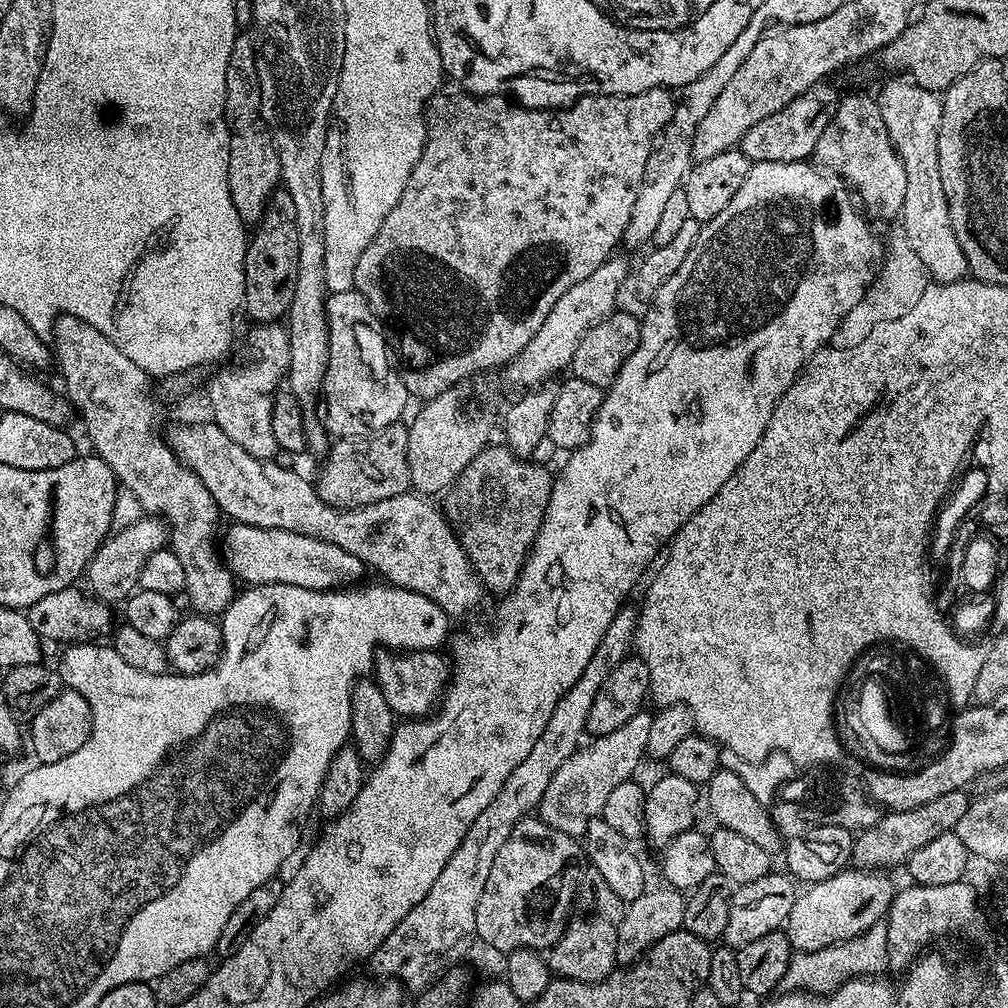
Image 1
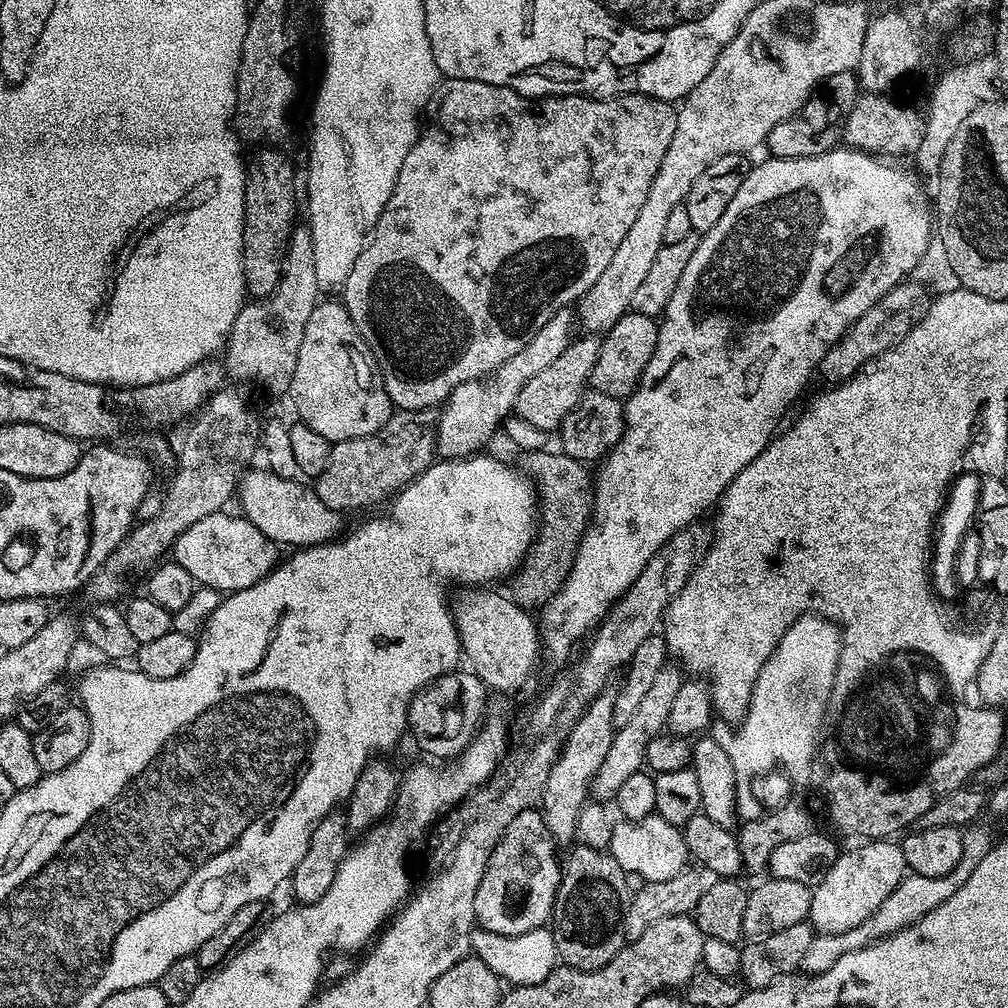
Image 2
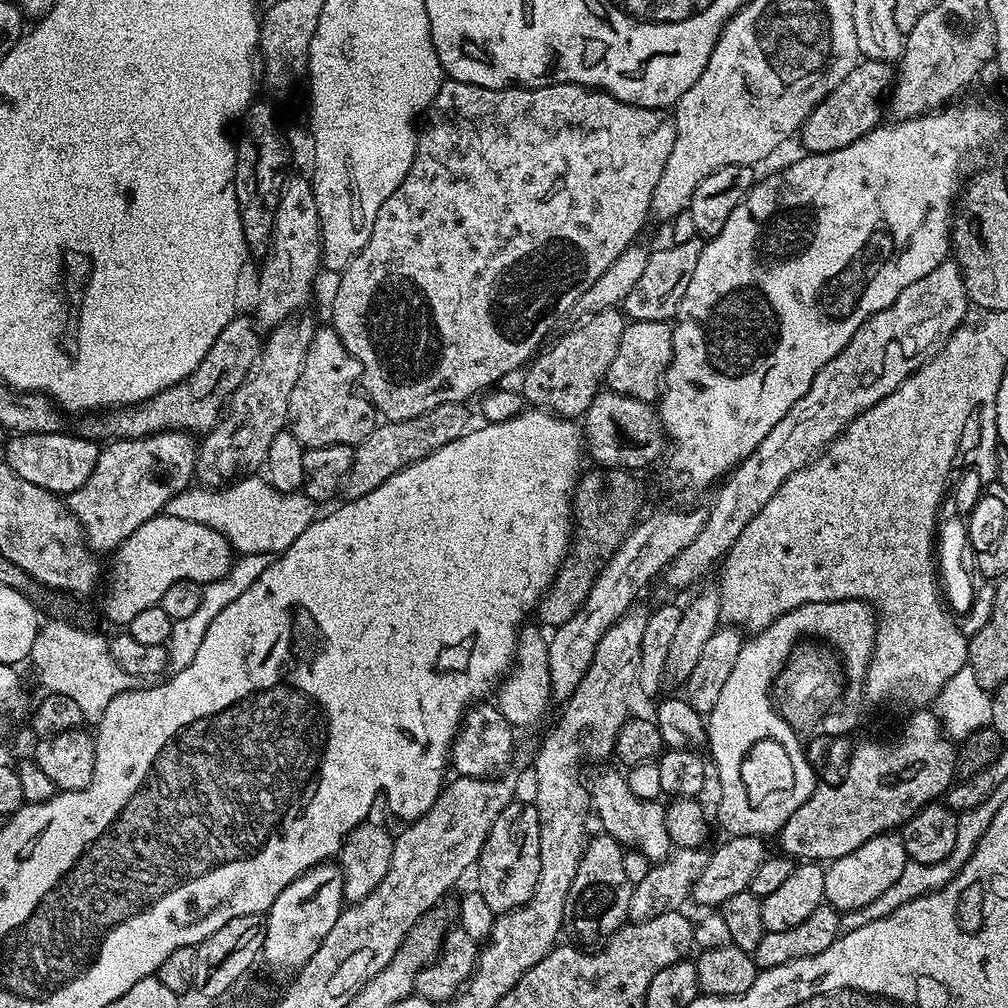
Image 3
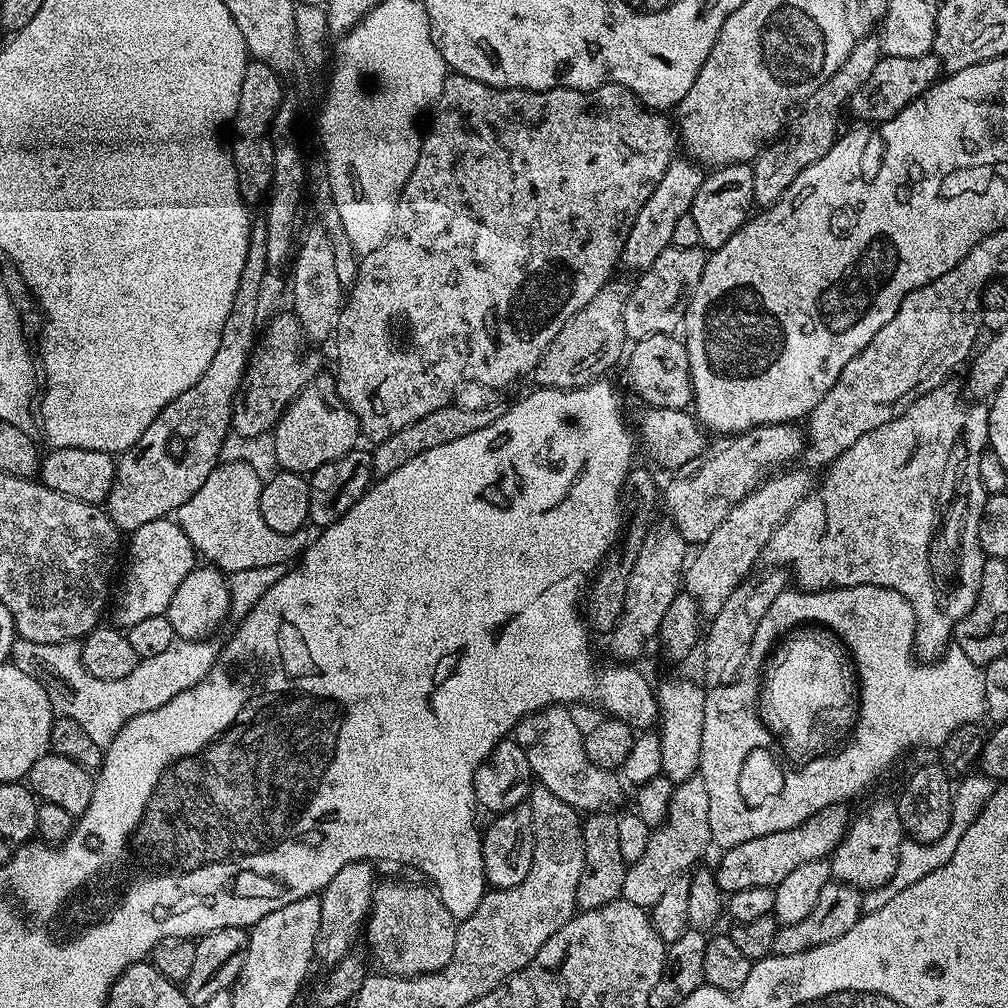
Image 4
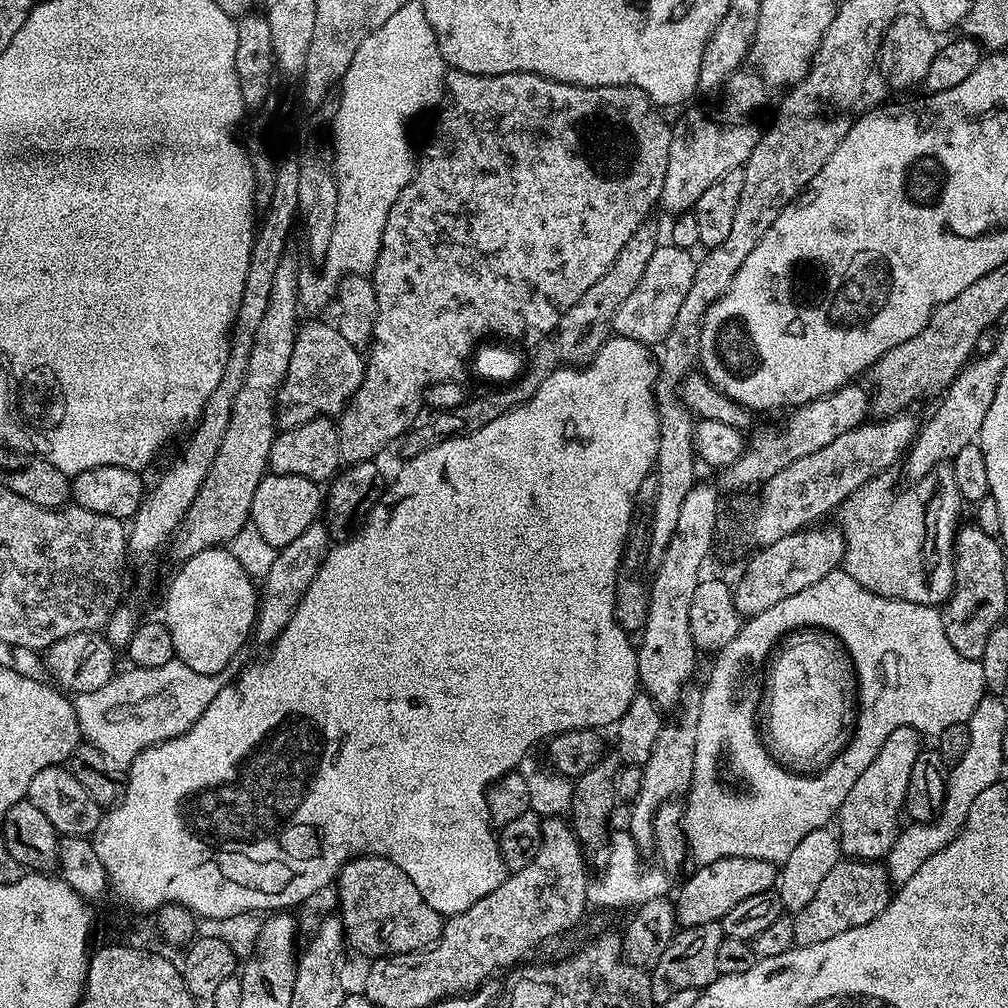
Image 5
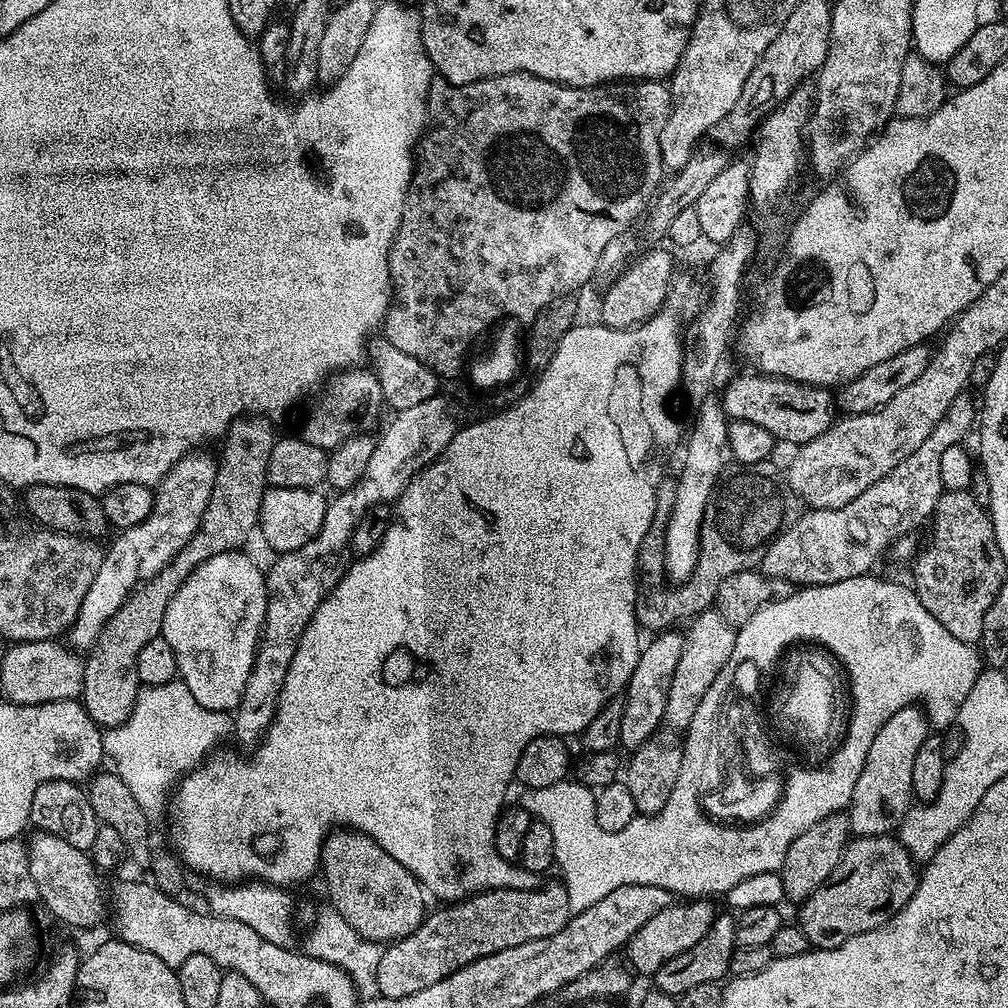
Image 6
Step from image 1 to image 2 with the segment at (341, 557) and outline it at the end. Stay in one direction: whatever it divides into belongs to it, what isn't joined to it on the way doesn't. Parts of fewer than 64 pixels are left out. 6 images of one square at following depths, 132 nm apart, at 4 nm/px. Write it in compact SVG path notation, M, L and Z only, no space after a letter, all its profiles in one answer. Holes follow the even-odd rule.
M221 510L202 518L202 522L194 522L194 526L185 530L170 549L171 555L176 555L173 556L175 563L181 564L196 579L197 585L221 594L254 586L278 564L278 545L243 515L235 515Z

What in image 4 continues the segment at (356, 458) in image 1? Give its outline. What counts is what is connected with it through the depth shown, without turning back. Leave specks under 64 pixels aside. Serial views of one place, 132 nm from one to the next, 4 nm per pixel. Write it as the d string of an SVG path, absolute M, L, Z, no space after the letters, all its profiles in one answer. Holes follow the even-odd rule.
M450 403L444 408L426 414L426 418L418 418L418 422L397 432L392 432L390 438L379 441L371 449L373 477L383 478L394 474L394 470L406 466L406 462L410 462L410 458L414 458L426 450L434 450L434 446L442 446L446 442L458 442L458 438L466 438L466 434L474 434L474 430L482 430L482 426L490 426L500 417L501 411L499 403L482 410L464 410L460 409L456 403Z

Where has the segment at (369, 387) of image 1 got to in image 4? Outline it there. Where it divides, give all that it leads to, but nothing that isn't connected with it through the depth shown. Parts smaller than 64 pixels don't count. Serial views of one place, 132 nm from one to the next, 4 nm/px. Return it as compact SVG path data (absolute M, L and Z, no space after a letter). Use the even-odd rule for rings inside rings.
M317 374L306 387L292 399L280 421L271 433L272 452L279 467L285 472L310 474L326 462L334 462L357 447L362 433L360 423L342 402L331 375Z

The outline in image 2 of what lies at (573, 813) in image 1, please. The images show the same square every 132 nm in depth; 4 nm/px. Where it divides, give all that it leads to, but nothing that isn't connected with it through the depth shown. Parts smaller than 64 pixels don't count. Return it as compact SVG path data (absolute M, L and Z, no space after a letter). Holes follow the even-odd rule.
M665 666L662 670L658 670L658 678L654 678L654 686L650 686L649 692L642 698L642 706L638 706L638 710L634 710L634 718L630 718L630 722L617 727L610 742L610 750L606 754L598 774L592 779L590 792L597 801L615 801L622 782L626 782L626 778L630 778L630 774L641 771L645 767L651 740L668 728L670 706L686 679L685 673L679 667L676 667L677 669L672 667Z

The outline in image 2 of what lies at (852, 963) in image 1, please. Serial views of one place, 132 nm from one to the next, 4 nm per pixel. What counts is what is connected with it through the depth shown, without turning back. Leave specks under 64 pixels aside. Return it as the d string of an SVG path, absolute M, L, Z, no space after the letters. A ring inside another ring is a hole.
M972 826L964 832L964 857L962 862L958 862L958 866L954 866L954 870L950 870L950 874L946 874L942 878L922 878L915 874L905 875L903 882L890 894L890 898L886 898L886 902L882 902L882 906L878 906L878 910L874 910L874 914L870 914L870 918L866 918L866 922L862 922L850 930L842 930L838 934L817 935L813 939L810 950L806 950L806 958L802 965L803 971L815 974L830 970L830 966L834 966L834 962L838 962L838 958L842 958L842 954L850 954L854 950L865 948L867 944L875 944L877 940L884 940L887 936L901 932L902 929L909 928L926 914L930 914L930 910L942 906L942 902L946 902L946 898L950 898L950 894L957 893L958 888L966 882L966 878L970 878L970 874L974 874L978 862L982 862L982 858L986 858L989 849L994 846L994 840L991 840L987 830L980 827Z

